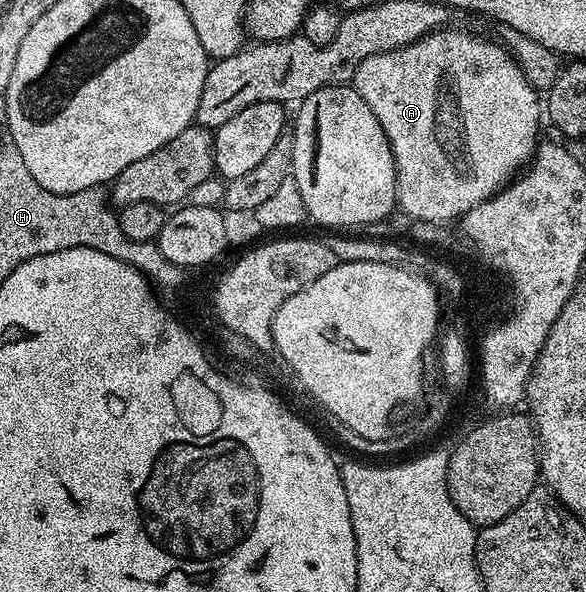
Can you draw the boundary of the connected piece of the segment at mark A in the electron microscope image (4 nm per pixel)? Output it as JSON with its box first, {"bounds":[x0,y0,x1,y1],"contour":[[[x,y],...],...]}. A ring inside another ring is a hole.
{"bounds":[352,29,544,224],"contour":[[[450,29],[434,30],[407,46],[380,52],[376,56],[368,56],[368,60],[364,60],[356,68],[352,83],[354,90],[360,92],[364,104],[368,104],[368,108],[372,108],[376,120],[380,120],[380,128],[384,128],[384,136],[388,136],[388,144],[392,148],[394,167],[396,168],[396,188],[398,189],[396,206],[399,211],[402,209],[414,222],[450,224],[453,218],[454,221],[461,219],[462,215],[467,214],[472,208],[476,208],[476,204],[497,194],[533,158],[540,141],[538,125],[544,122],[544,110],[540,105],[539,91],[535,90],[532,84],[528,84],[524,72],[520,72],[516,60],[501,41],[489,42],[488,39],[481,38],[480,35],[473,34],[470,30]]]}

